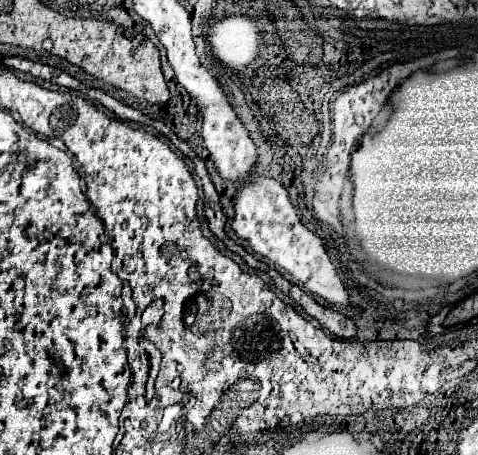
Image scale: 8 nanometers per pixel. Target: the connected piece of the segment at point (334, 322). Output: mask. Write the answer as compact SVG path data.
M292 285L289 296L297 302L310 317L314 317L322 327L326 327L332 335L340 339L350 339L356 335L356 325L352 319L344 317L342 313L328 309L320 303L316 303L310 295L306 295L298 286Z

